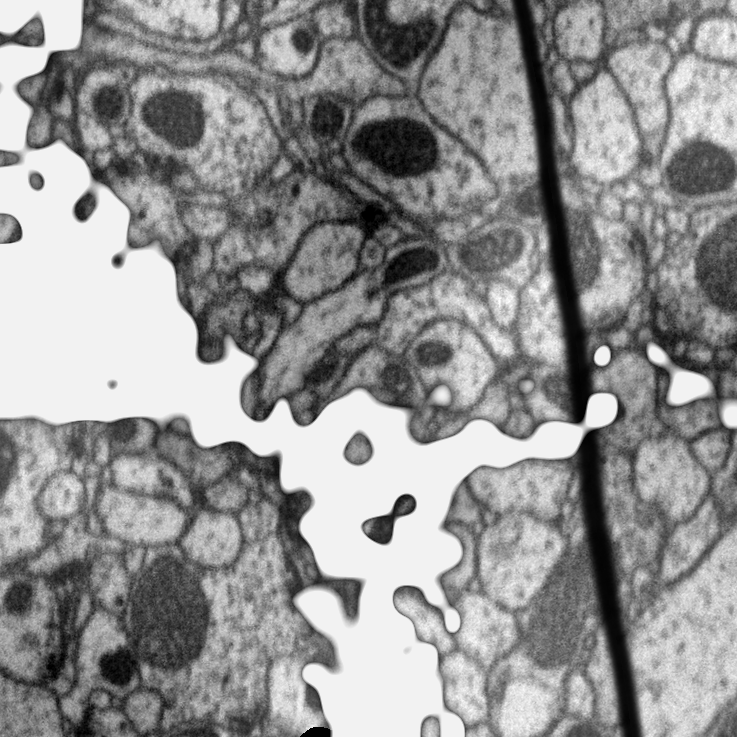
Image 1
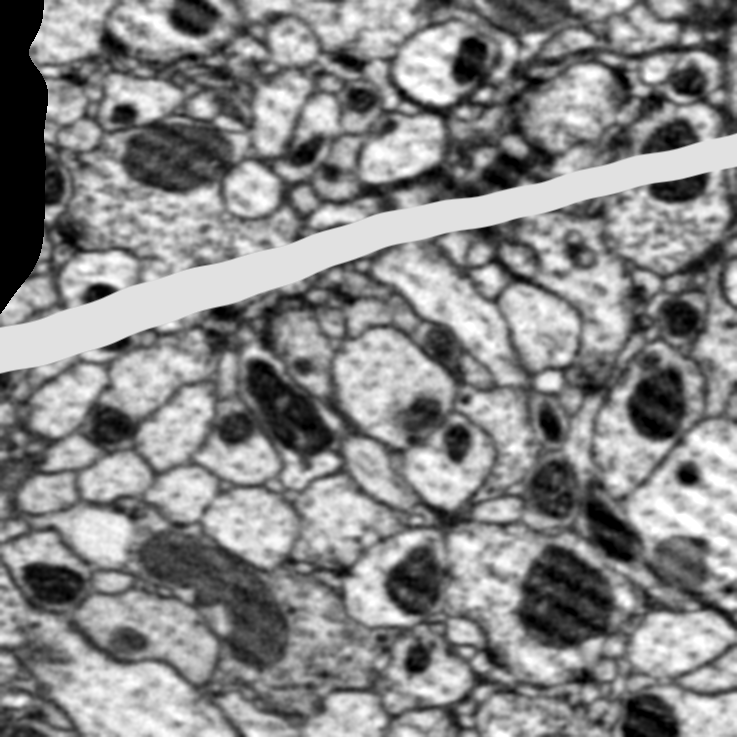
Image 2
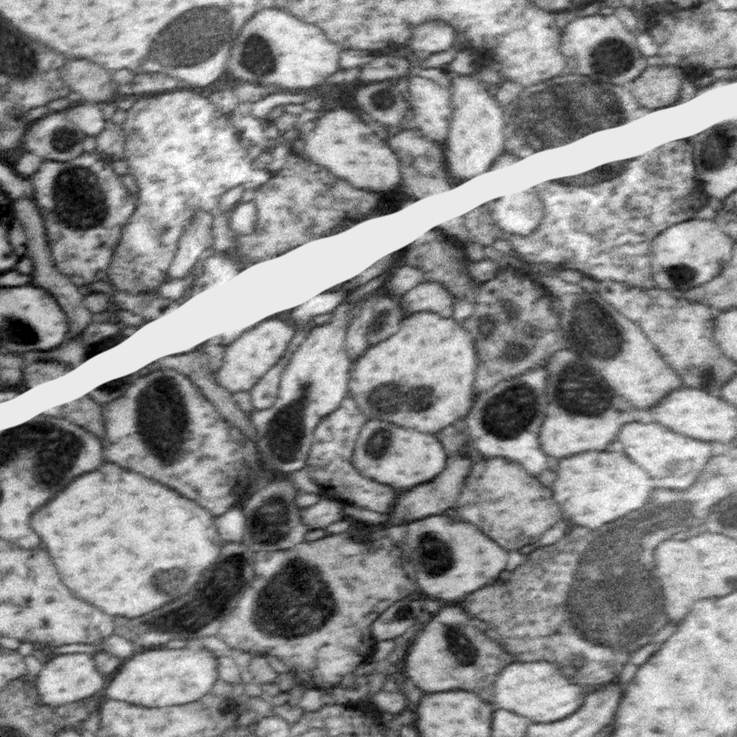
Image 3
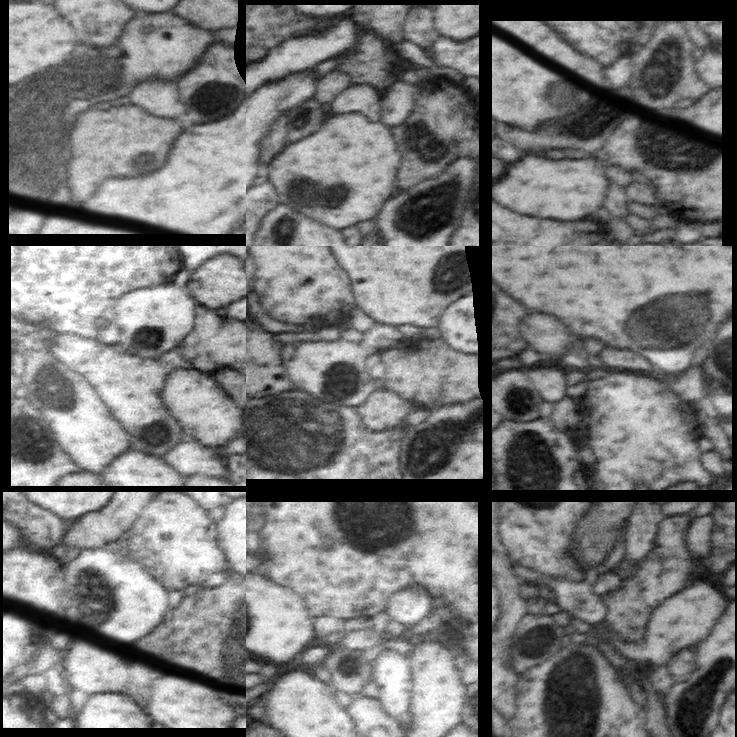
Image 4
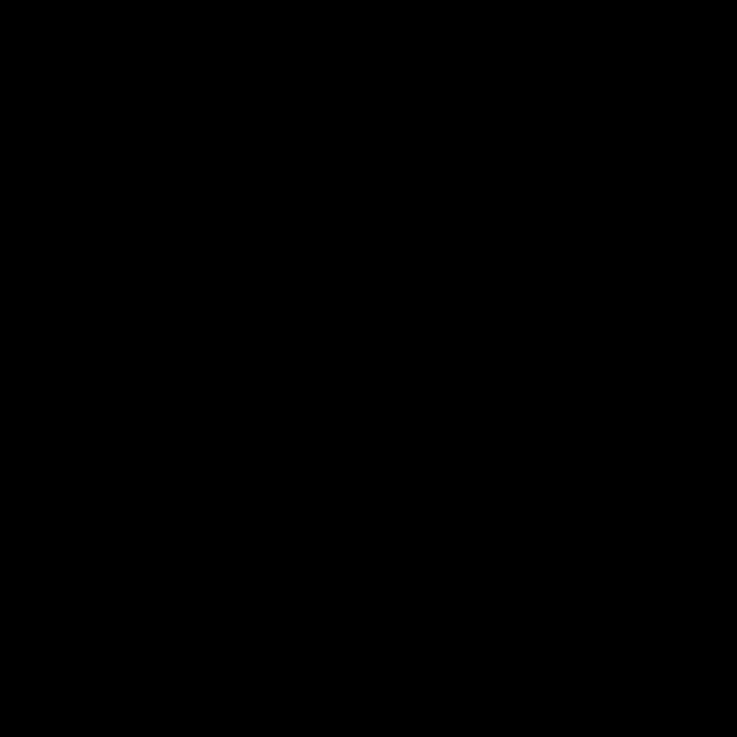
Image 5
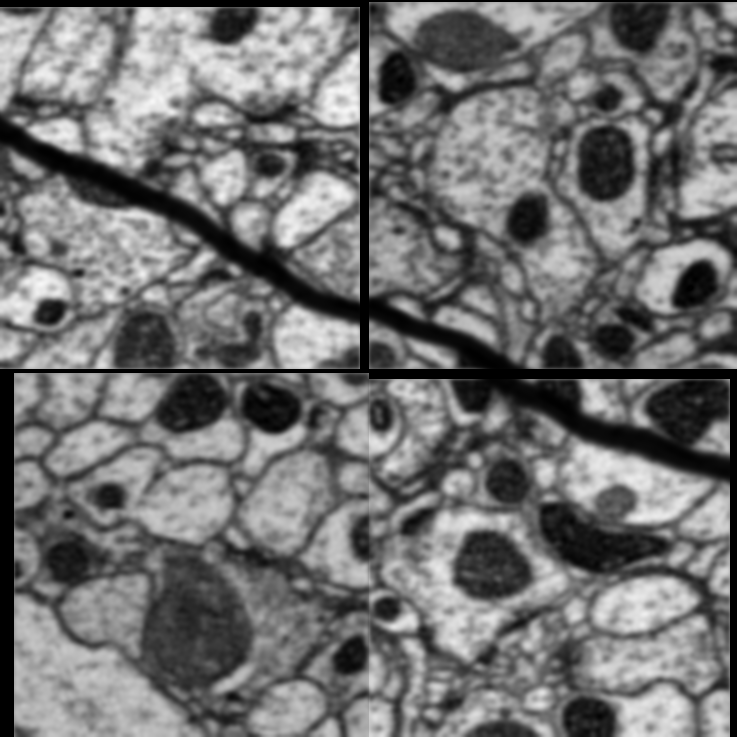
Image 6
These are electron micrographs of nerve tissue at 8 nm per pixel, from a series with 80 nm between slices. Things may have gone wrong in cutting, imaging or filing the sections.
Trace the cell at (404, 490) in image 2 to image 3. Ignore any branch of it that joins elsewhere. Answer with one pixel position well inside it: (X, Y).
(429, 501)

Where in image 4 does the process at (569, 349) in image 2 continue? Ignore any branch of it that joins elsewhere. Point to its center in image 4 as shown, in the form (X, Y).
(682, 621)

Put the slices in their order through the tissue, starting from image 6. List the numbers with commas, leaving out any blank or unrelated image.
6, 3, 4, 1, 2

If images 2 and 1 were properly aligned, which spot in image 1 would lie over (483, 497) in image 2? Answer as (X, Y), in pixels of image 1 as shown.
(486, 326)

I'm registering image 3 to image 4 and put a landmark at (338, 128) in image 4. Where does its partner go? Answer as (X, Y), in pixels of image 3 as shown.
(413, 327)

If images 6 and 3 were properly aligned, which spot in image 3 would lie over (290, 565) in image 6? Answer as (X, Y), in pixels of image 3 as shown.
(513, 562)

